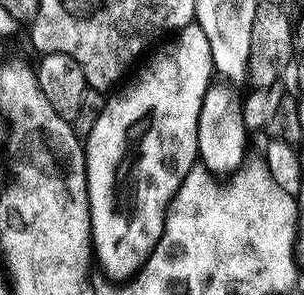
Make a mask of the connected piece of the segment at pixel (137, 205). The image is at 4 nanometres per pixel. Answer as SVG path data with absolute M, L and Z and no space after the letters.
M192 23L163 44L142 62L143 70L135 78L132 76L115 91L120 93L110 94L112 97L108 99L107 106L91 125L91 134L85 137L93 253L98 264L99 261L103 264L104 271L118 279L133 277L158 243L163 234L167 207L188 173L196 168L199 155L199 116L203 101L209 96L207 84L213 78L209 39L205 39L205 31L201 31L198 23Z

